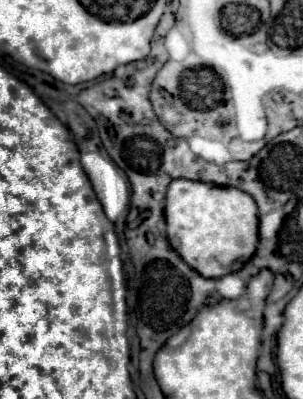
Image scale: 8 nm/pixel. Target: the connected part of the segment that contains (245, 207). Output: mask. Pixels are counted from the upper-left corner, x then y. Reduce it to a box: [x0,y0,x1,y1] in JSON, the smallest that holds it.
[166,179,258,279]

